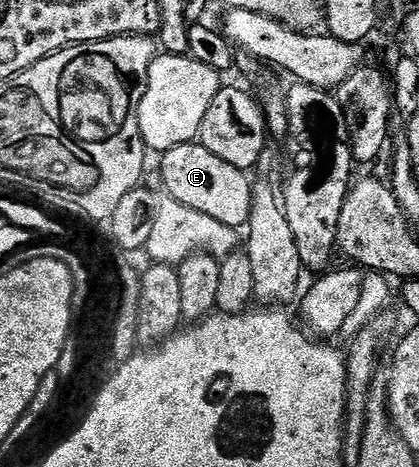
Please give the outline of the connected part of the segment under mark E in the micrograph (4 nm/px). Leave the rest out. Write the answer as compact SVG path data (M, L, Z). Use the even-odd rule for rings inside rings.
M200 141L176 145L176 149L165 152L161 159L160 174L166 186L165 194L176 197L176 201L188 205L188 209L200 209L200 213L216 217L216 221L229 227L242 229L249 224L252 183L246 180L247 172L243 168L220 161L220 157L208 153Z

